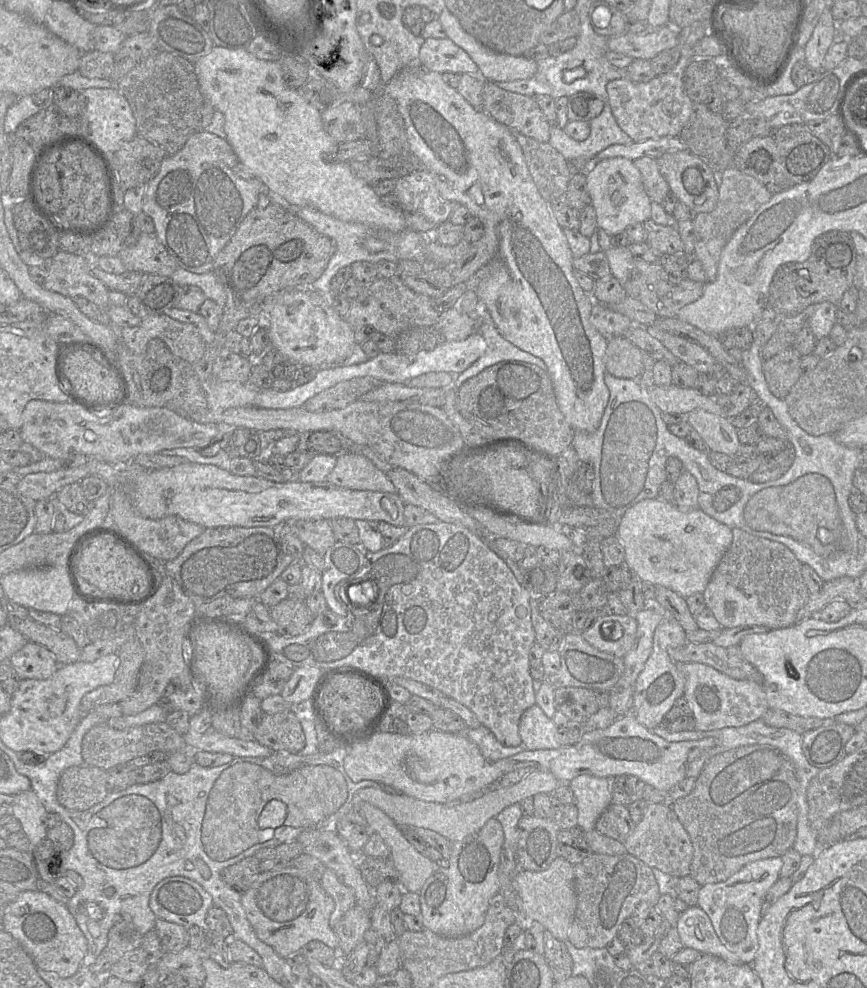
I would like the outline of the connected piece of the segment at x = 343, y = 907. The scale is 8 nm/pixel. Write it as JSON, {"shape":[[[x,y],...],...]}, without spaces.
{"shape":[[[326,868],[321,880],[324,891],[333,899],[334,910],[330,916],[329,925],[334,929],[343,915],[356,905],[353,891],[344,885],[336,874]]]}

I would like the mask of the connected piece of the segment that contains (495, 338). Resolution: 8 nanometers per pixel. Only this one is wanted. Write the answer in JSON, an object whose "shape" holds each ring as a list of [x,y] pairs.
{"shape":[[[479,300],[476,308],[476,320],[479,321],[479,333],[485,339],[486,349],[466,370],[457,375],[453,375],[453,385],[456,385],[457,388],[485,368],[505,360],[527,362],[547,372],[547,366],[542,359],[519,349],[500,334],[485,304]]]}

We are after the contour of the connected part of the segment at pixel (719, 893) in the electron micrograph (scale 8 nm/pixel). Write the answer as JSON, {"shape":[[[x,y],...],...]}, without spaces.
{"shape":[[[781,857],[762,859],[745,865],[727,880],[701,886],[698,906],[711,920],[721,943],[736,954],[742,963],[753,963],[759,947],[757,928],[762,917],[762,904],[772,885],[780,878]]]}

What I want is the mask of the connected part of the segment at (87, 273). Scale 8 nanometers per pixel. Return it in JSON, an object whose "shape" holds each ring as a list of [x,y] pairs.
{"shape":[[[59,250],[47,263],[48,275],[42,286],[50,291],[62,294],[69,298],[78,296],[85,297],[94,303],[101,311],[107,311],[109,308],[109,289],[106,285],[92,274],[93,258],[83,257]]]}

